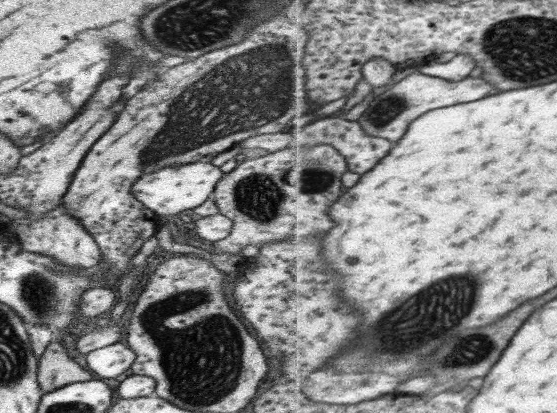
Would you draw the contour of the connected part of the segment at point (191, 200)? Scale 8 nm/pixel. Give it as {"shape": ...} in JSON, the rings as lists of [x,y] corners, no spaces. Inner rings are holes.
{"shape":[[[190,162],[188,164],[170,164],[150,174],[141,174],[131,186],[131,193],[146,209],[158,217],[182,214],[193,210],[207,199],[221,177],[219,167],[212,162]]]}

